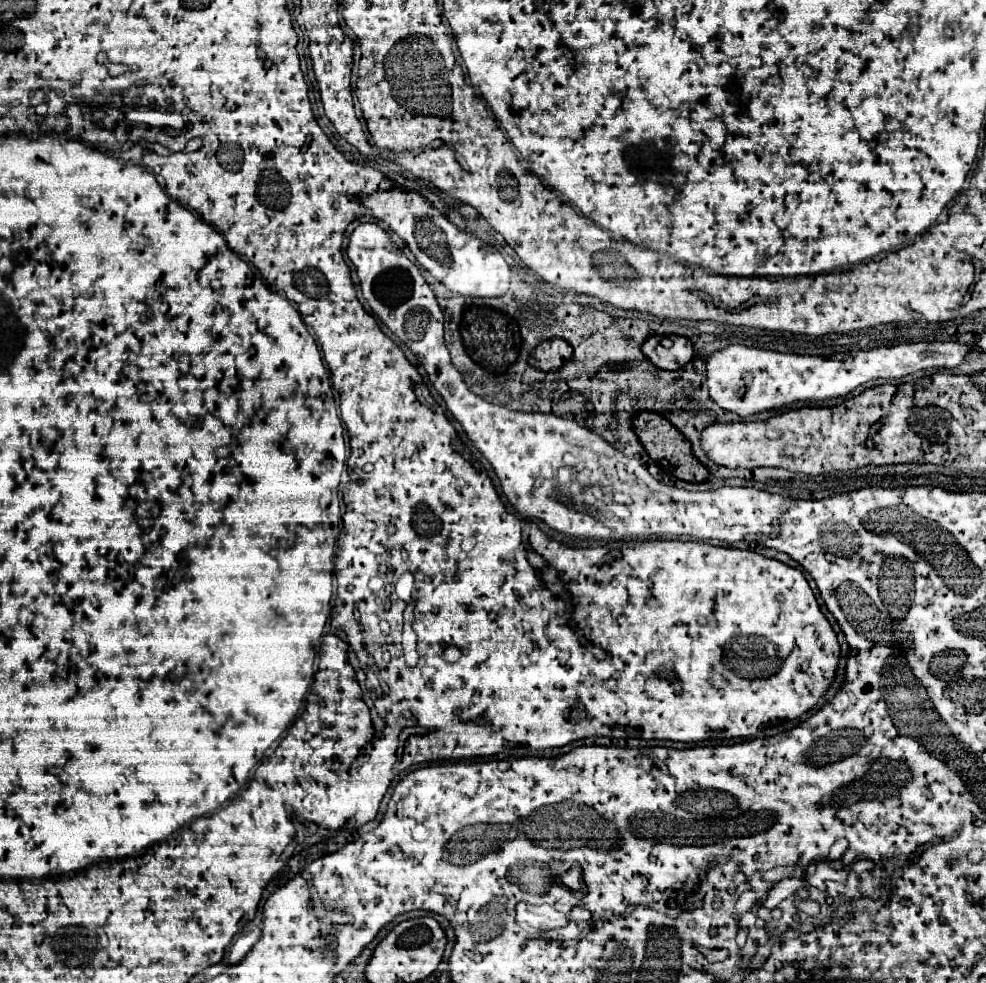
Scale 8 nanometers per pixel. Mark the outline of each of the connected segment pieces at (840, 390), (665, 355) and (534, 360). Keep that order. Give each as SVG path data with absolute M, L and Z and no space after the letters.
M904 342L870 350L837 352L834 358L822 358L734 344L708 356L706 384L710 398L720 408L746 418L750 414L778 410L790 402L844 398L860 384L876 378L902 378L926 368L956 368L964 360L966 352L968 346L960 342Z
M670 334L668 338L674 342L672 348L664 348L660 344L660 336L650 336L642 344L642 352L654 366L662 370L678 370L692 360L692 342L676 334Z
M552 338L552 340L540 342L532 350L528 362L534 368L550 372L550 370L558 370L560 366L564 366L570 358L572 358L572 346L562 338Z

